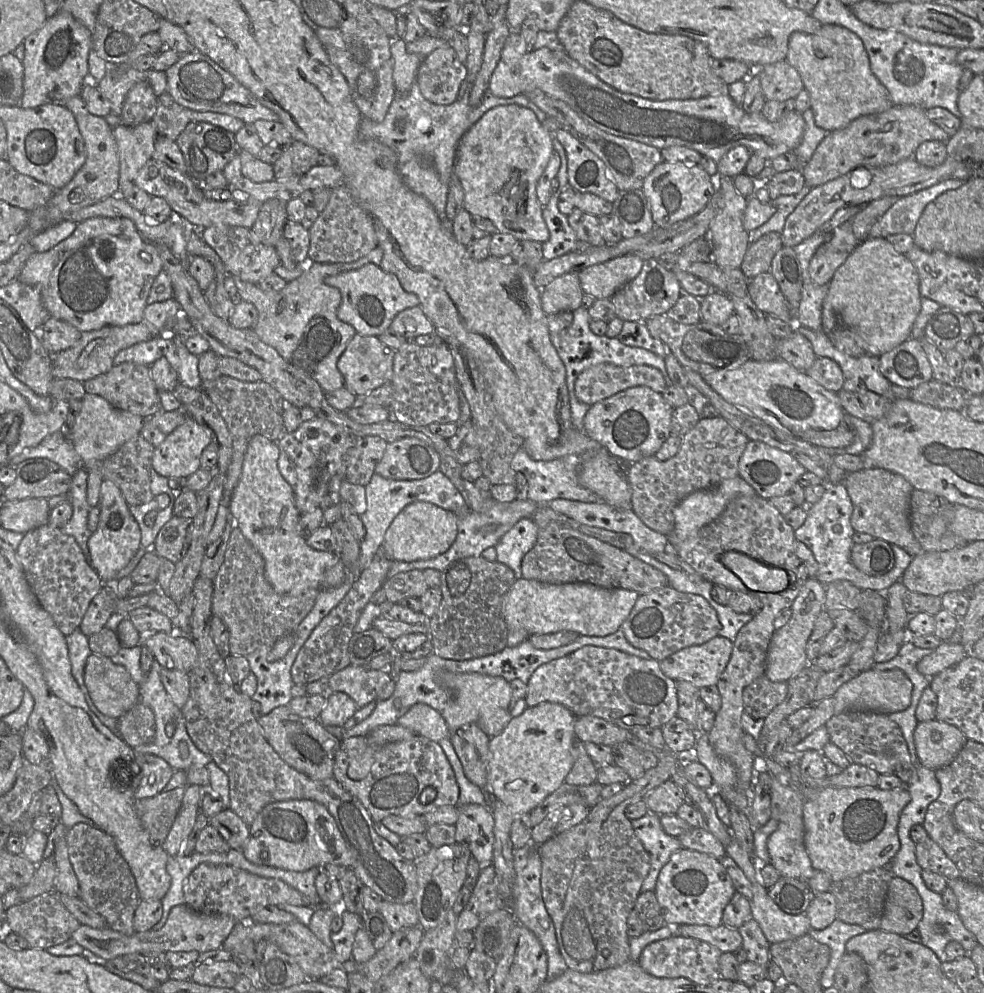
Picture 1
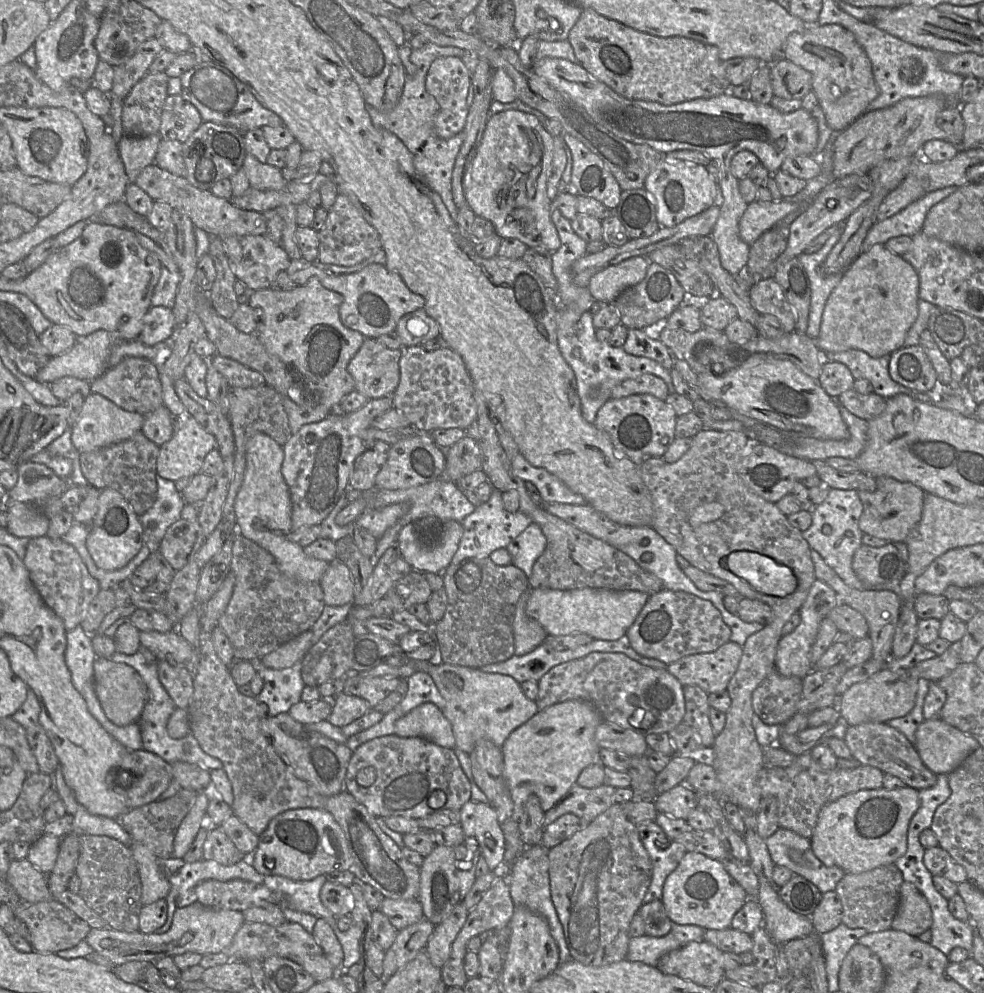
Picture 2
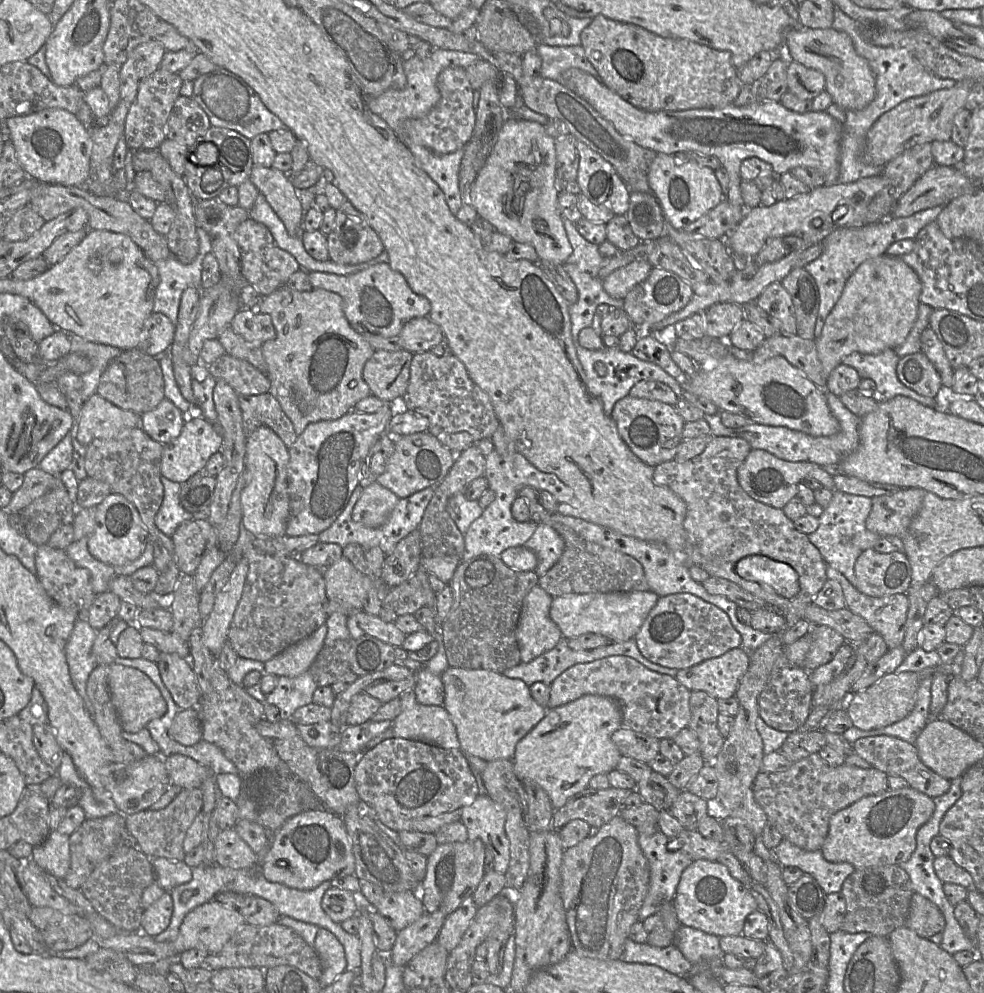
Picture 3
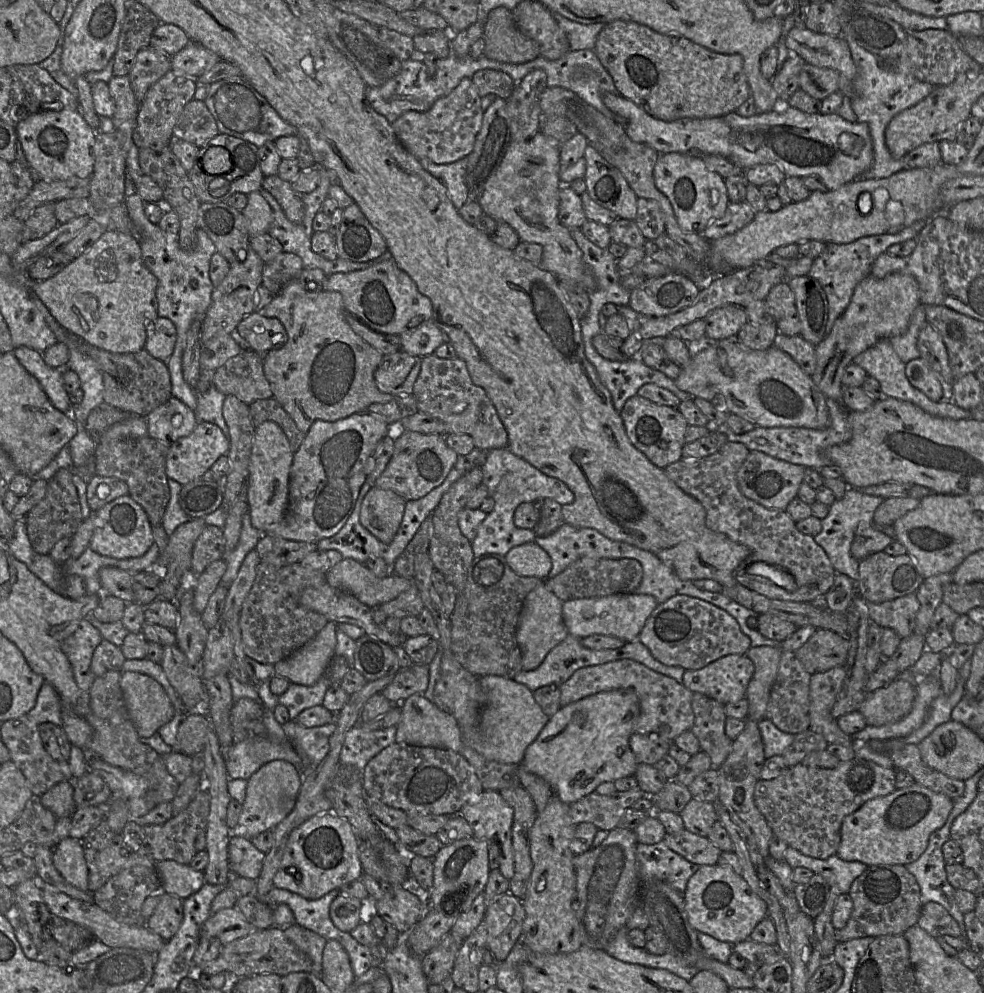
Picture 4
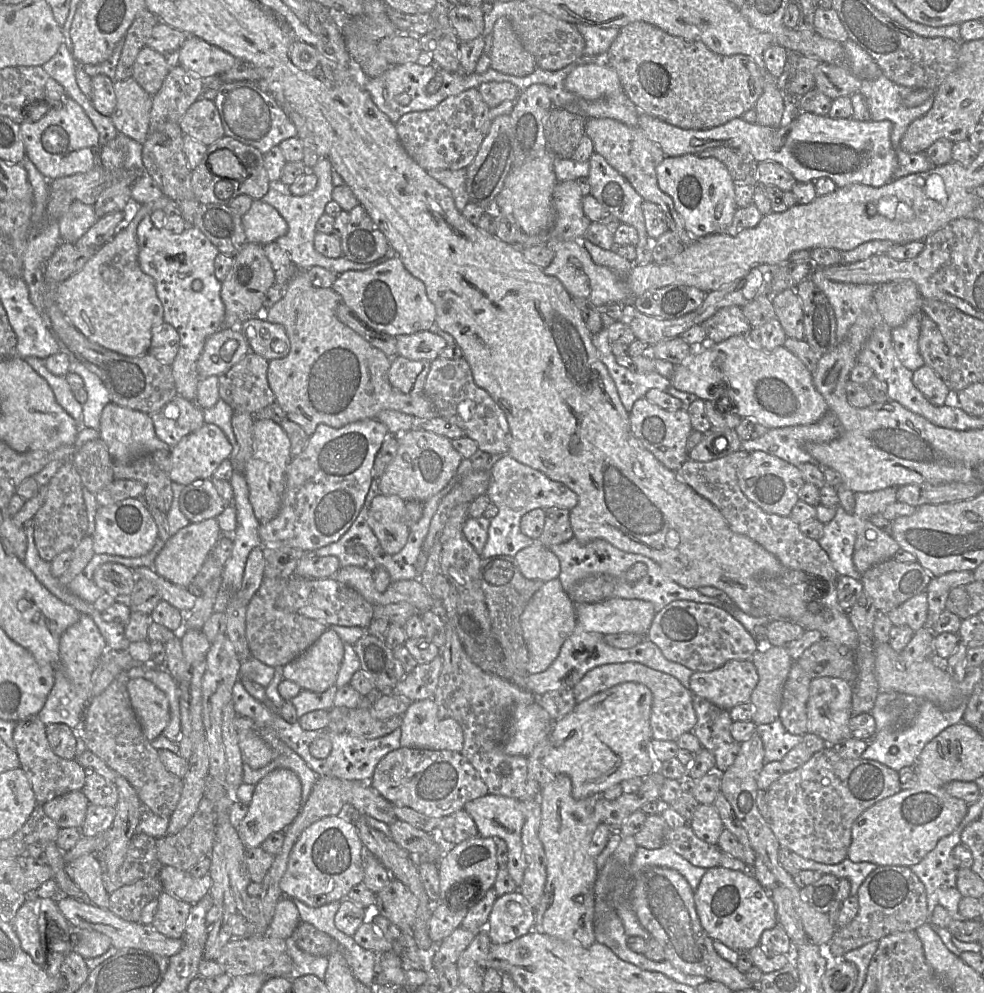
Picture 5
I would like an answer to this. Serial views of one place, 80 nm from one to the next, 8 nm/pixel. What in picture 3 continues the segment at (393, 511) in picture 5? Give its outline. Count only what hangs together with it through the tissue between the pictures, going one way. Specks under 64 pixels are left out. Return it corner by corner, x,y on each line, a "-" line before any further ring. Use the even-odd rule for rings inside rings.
374,482
364,488
352,511
354,522
378,528
388,519
399,501
392,491

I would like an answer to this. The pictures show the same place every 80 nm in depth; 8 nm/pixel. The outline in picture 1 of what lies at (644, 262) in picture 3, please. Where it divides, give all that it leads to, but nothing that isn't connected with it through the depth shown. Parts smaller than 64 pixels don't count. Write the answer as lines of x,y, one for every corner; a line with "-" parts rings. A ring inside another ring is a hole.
628,254
584,268
578,273
581,288
595,299
610,299
640,273
643,263
642,258

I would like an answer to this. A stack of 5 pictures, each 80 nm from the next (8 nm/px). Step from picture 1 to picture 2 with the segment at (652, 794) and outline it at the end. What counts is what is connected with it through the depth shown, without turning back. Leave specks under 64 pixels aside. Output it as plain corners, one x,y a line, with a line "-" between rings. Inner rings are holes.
680,784
656,796
653,804
658,813
686,820
689,813
697,808
698,797
695,791

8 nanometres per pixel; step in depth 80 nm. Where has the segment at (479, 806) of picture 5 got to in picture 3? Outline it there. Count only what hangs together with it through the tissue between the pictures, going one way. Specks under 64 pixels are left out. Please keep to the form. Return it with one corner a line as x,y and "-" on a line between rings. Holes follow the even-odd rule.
478,795
470,805
460,809
468,840
481,840
493,853
493,870
505,875
510,861
510,845
505,832
506,812
488,795

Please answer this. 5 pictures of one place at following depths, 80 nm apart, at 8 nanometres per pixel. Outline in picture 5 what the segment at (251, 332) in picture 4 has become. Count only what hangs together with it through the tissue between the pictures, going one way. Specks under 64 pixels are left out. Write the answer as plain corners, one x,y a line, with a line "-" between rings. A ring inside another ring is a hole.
254,316
243,321
238,328
251,351
268,361
284,358
290,351
290,341
281,324
270,323
262,316

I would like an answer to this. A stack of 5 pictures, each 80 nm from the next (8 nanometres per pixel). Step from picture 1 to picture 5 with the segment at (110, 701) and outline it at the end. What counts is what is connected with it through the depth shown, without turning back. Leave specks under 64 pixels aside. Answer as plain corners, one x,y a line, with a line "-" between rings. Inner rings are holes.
131,678
126,689
145,737
152,741
162,735
170,721
166,695
144,678

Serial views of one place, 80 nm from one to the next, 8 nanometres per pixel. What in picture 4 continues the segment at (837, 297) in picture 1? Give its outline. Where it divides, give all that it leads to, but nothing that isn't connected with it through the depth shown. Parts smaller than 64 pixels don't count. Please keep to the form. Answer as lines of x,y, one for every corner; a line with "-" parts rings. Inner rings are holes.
891,273
881,279
868,275
862,279
855,287
851,301
844,313
836,320
827,337
815,346
816,369
812,379
823,395
841,403
843,392
841,379
846,367
852,364
857,355
872,347
879,340
890,339
903,334
907,330
914,311
920,303
919,284
909,274

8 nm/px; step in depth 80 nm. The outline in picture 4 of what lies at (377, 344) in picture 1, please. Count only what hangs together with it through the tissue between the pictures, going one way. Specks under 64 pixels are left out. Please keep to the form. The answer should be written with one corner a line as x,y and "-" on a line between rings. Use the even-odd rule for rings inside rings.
402,350
383,355
374,373
378,389
396,397
410,397
421,370
422,357
410,355

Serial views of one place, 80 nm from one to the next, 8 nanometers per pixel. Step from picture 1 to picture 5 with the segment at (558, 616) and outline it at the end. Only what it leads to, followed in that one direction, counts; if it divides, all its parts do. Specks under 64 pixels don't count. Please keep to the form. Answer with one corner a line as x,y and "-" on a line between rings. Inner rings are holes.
608,598
576,605
576,625
589,633
646,635
655,614
650,601

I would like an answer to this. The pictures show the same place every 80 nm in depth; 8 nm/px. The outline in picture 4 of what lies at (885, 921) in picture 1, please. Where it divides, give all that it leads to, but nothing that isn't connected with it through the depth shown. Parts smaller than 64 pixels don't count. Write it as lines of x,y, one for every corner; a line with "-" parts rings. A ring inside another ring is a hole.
928,902
923,905
917,925
935,938
938,935
963,937
963,931
957,921
942,905
936,902

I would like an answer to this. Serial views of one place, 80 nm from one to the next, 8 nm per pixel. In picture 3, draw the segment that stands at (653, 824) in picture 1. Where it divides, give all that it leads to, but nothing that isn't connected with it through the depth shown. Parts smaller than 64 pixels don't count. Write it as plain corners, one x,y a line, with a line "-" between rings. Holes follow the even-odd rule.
661,830
650,836
638,834
638,844
650,869
649,889
638,915
642,923
662,904
673,901
683,871
693,862
682,850
669,851
668,843

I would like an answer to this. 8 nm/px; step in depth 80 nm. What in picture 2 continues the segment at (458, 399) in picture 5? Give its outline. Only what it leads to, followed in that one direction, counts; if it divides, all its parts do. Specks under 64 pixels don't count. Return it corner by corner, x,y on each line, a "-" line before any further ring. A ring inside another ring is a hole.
422,346
403,347
399,360
400,380
392,395
392,406
401,412
410,426
421,434
430,435
436,429
460,428
466,430
477,418
474,384
458,353
448,346
427,351

